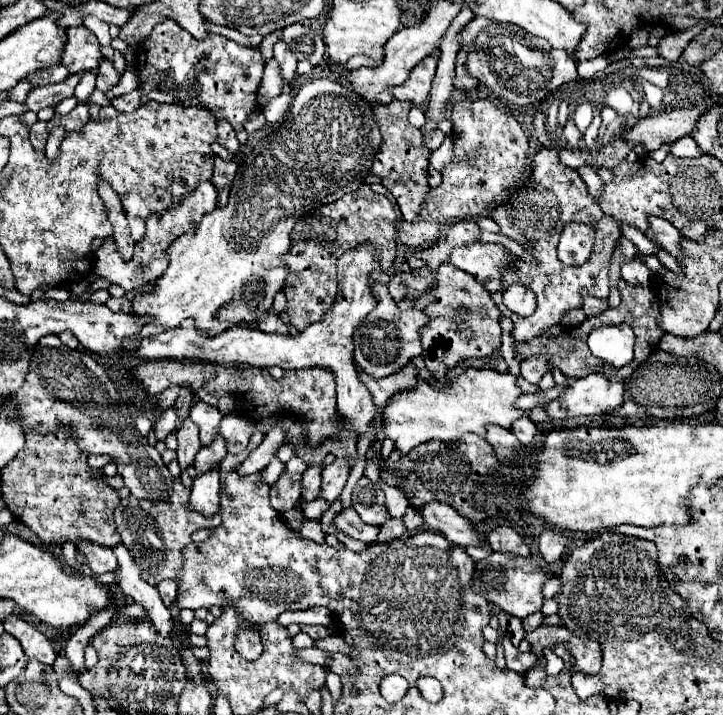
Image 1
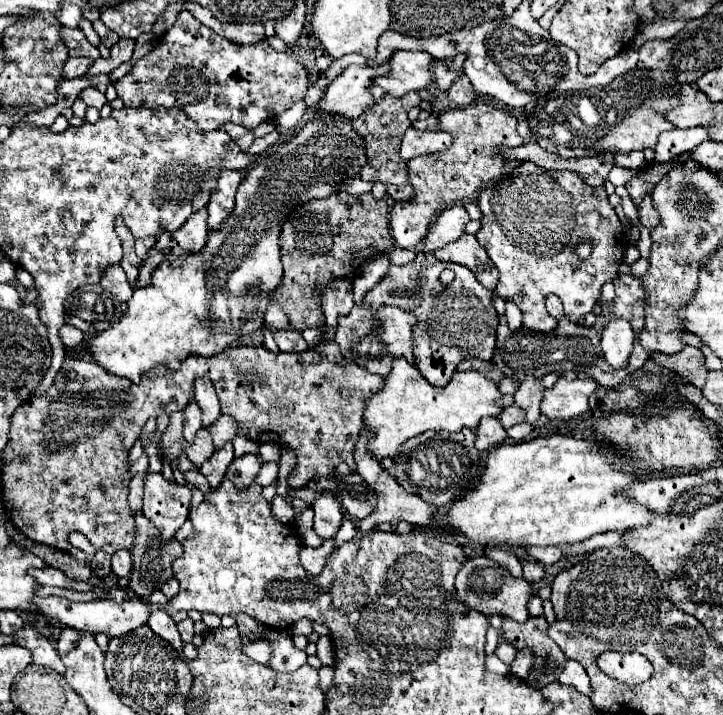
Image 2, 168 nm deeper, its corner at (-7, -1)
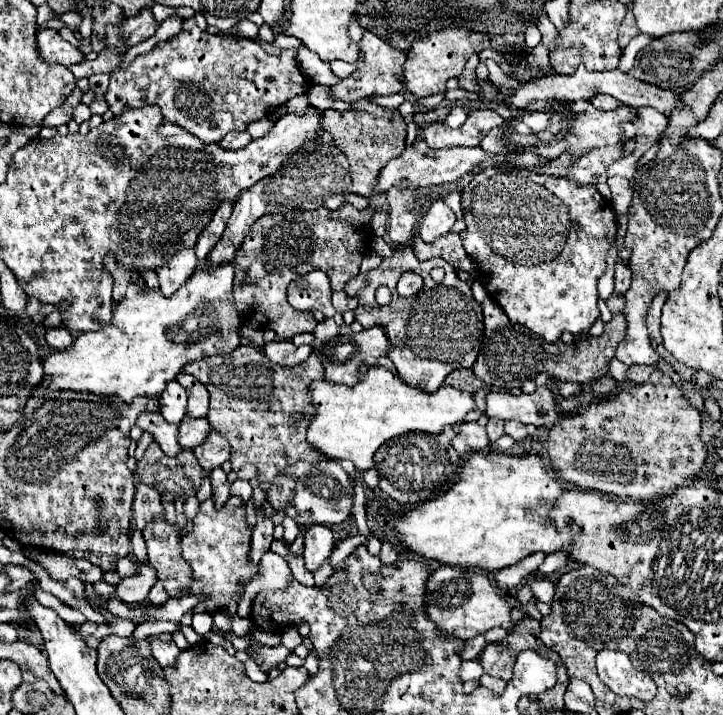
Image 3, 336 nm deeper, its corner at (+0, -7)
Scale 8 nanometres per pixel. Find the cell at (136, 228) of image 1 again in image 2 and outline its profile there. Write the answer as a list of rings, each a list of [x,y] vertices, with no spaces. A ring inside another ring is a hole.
[[[154,236],[138,238],[138,240],[136,240],[136,254],[138,254],[138,258],[140,258],[140,260],[142,260],[142,258],[146,258],[148,250],[154,246],[154,242],[156,242],[156,238],[154,238]]]

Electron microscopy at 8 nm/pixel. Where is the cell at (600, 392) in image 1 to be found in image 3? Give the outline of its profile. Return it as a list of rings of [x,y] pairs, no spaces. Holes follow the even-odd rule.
[[[547,386],[537,388],[533,394],[513,396],[509,392],[489,392],[485,396],[487,418],[499,420],[519,420],[533,426],[553,426],[557,424],[557,398]]]

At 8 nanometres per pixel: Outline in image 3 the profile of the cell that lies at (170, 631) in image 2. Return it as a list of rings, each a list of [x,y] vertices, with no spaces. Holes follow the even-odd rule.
[[[153,640],[151,642],[151,650],[153,650],[155,660],[161,664],[161,668],[177,664],[175,660],[177,660],[177,656],[181,652],[173,642],[159,642],[159,640]]]

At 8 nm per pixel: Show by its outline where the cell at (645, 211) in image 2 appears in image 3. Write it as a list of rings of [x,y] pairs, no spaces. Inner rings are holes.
[[[611,176],[607,180],[609,188],[611,188],[611,200],[613,200],[613,208],[617,214],[627,212],[627,208],[631,206],[631,198],[633,198],[633,190],[629,188],[629,180],[623,176]]]

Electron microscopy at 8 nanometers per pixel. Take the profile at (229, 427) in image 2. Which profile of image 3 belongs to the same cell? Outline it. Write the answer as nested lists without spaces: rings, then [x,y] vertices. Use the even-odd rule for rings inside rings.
[[[185,414],[185,420],[181,420],[181,424],[179,424],[177,442],[181,444],[181,448],[195,448],[197,444],[201,444],[201,440],[207,438],[209,428],[211,428],[211,424],[207,418],[193,418],[193,416]]]

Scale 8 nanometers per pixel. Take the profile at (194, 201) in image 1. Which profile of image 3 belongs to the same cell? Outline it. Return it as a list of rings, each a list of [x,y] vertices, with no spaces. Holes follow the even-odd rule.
[[[181,248],[165,266],[157,270],[163,296],[173,296],[173,292],[177,292],[177,288],[183,286],[185,280],[189,280],[189,276],[195,272],[197,266],[199,260],[195,256],[195,250]]]

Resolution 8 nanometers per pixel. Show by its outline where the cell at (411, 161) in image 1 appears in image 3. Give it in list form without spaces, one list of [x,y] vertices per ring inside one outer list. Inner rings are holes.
[[[363,98],[353,104],[355,110],[349,112],[337,112],[337,110],[325,110],[322,118],[322,127],[335,138],[337,146],[347,154],[353,184],[349,186],[349,192],[371,196],[377,172],[395,156],[399,156],[405,148],[405,122],[397,110],[381,108],[373,104],[369,98]]]

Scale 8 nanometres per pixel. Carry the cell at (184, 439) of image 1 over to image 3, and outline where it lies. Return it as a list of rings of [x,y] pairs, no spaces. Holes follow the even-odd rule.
[[[171,380],[165,388],[165,392],[159,396],[161,404],[159,404],[159,412],[163,414],[163,418],[171,424],[179,424],[181,418],[187,412],[187,392],[181,384],[177,384],[175,380]]]

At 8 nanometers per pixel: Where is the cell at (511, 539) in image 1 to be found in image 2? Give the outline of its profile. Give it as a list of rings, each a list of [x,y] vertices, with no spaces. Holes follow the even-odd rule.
[[[522,560],[522,570],[524,570],[524,580],[528,580],[530,584],[542,580],[542,576],[544,576],[544,568],[540,566],[540,562]]]

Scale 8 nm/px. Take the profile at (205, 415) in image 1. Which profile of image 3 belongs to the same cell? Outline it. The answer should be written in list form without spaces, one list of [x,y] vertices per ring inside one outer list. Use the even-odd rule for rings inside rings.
[[[181,372],[177,378],[175,378],[185,390],[187,390],[187,412],[191,416],[207,416],[207,410],[209,410],[209,392],[207,388],[195,378],[195,376],[189,376],[185,372]]]

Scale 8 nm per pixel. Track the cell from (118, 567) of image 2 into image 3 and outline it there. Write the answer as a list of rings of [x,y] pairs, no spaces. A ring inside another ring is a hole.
[[[119,558],[117,560],[117,572],[121,578],[133,576],[133,574],[137,574],[137,562],[133,562],[131,558]]]

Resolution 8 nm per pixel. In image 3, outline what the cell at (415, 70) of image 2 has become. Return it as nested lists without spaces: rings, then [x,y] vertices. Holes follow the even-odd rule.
[[[365,30],[363,38],[359,42],[361,54],[365,56],[363,62],[357,66],[357,70],[353,74],[349,74],[347,78],[343,78],[339,84],[331,86],[331,96],[345,100],[345,102],[357,102],[361,98],[371,98],[371,96],[387,96],[387,94],[395,94],[395,92],[403,92],[403,64],[405,64],[405,52],[391,48],[387,42],[383,42],[377,34]]]

